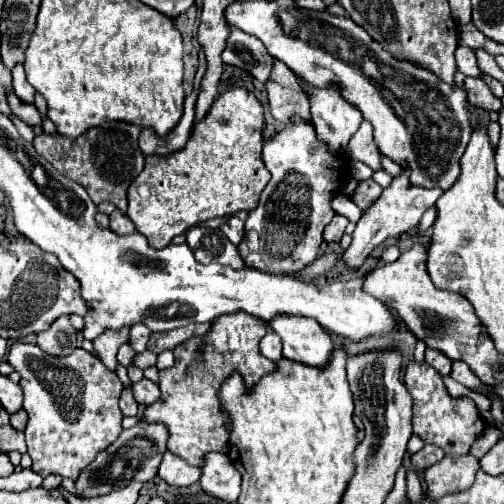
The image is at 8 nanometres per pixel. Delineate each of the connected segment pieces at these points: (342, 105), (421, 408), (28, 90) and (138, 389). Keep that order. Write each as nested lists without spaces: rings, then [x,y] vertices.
[[[310,86],[312,124],[318,138],[330,144],[334,154],[344,154],[350,136],[358,130],[362,114],[356,106],[348,104],[338,88],[314,88]]]
[[[414,360],[408,364],[408,370],[404,374],[404,384],[414,400],[414,408],[412,408],[412,428],[414,434],[418,434],[426,444],[434,444],[440,446],[446,454],[468,454],[472,442],[482,434],[484,430],[484,420],[478,416],[476,412],[476,404],[474,400],[468,400],[468,396],[460,396],[460,398],[452,398],[446,390],[446,386],[442,384],[440,374],[424,364],[416,364]]]
[[[18,66],[18,68],[12,72],[12,82],[14,82],[14,94],[16,94],[22,102],[32,104],[32,102],[34,102],[34,96],[36,96],[36,90],[28,84],[22,66]]]
[[[142,378],[138,384],[132,384],[132,392],[134,392],[136,402],[144,404],[144,406],[148,406],[148,404],[152,404],[152,402],[156,402],[160,398],[158,384],[154,384],[154,382],[146,380],[146,378]]]

